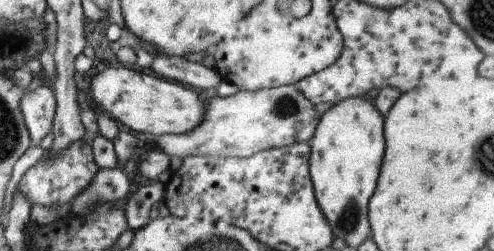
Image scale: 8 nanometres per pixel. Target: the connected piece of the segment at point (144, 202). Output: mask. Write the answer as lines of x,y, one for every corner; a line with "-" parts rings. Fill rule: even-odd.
161,182
145,184
140,190
129,193
129,198
124,206
124,213
129,228
133,231
143,228
149,221
149,212
153,204
157,205
164,198
167,186

